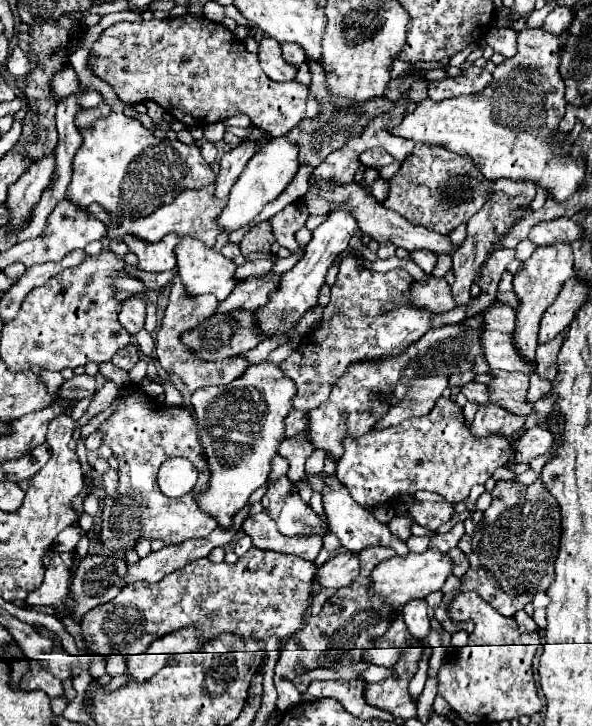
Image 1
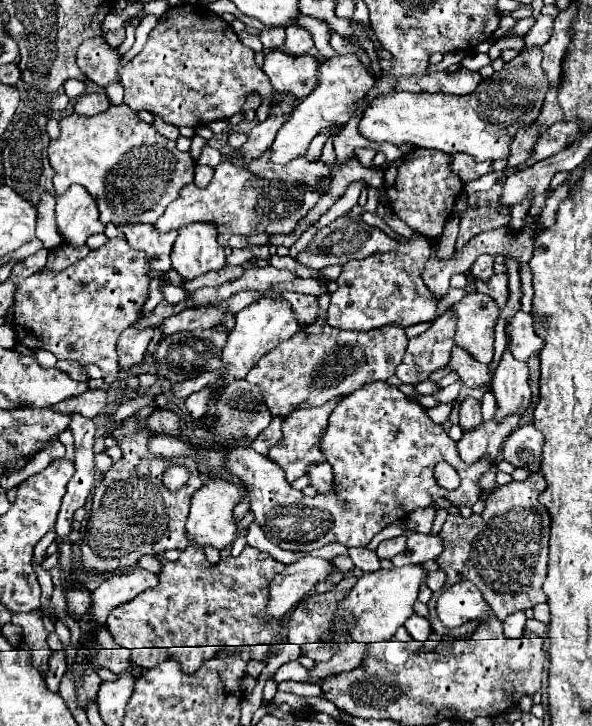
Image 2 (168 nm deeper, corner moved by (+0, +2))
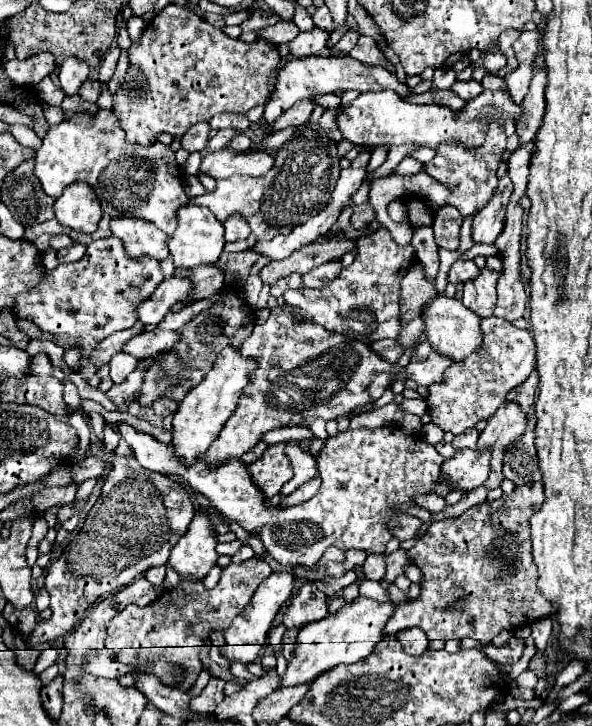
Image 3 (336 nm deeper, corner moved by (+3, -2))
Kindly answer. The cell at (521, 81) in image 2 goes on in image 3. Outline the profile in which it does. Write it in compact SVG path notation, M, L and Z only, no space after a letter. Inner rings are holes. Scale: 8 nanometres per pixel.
M382 90L362 92L344 112L338 114L338 128L348 142L368 148L418 144L436 150L438 144L462 144L466 150L476 150L482 146L490 122L498 122L502 126L508 120L516 122L522 114L524 110L514 102L510 90L484 90L460 110L450 110L440 104L408 102L394 90Z

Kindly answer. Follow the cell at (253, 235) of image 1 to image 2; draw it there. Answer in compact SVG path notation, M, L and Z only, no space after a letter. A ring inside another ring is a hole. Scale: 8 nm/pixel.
M245 246L245 248L235 248L227 256L227 266L243 266L251 258L265 258L269 260L269 248L263 246Z

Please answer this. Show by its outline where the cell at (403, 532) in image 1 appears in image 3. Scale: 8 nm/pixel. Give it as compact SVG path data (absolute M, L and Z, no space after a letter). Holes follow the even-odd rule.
M368 554L364 562L364 574L370 580L382 580L386 572L386 556L384 554Z

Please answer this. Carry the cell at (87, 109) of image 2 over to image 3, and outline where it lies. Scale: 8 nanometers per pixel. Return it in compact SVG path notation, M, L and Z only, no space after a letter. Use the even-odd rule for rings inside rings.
M86 80L78 92L86 102L96 104L96 100L100 98L100 82L98 80Z

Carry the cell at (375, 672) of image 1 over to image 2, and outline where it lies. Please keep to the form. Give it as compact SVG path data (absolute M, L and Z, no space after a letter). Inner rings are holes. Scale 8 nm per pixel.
M289 662L289 664L281 666L277 672L279 672L279 674L275 674L277 682L281 682L281 680L297 680L297 682L301 682L301 680L309 678L307 668L303 668L299 662Z

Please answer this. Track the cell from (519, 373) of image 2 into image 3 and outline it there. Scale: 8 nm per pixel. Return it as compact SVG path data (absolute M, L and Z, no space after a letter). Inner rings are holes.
M504 400L500 404L500 408L496 410L496 414L488 420L486 428L482 430L482 434L478 438L478 450L492 448L492 462L490 462L492 470L490 470L488 480L484 482L488 488L498 488L502 484L504 448L526 432L526 424L528 424L526 412L522 412L522 408L516 402Z

